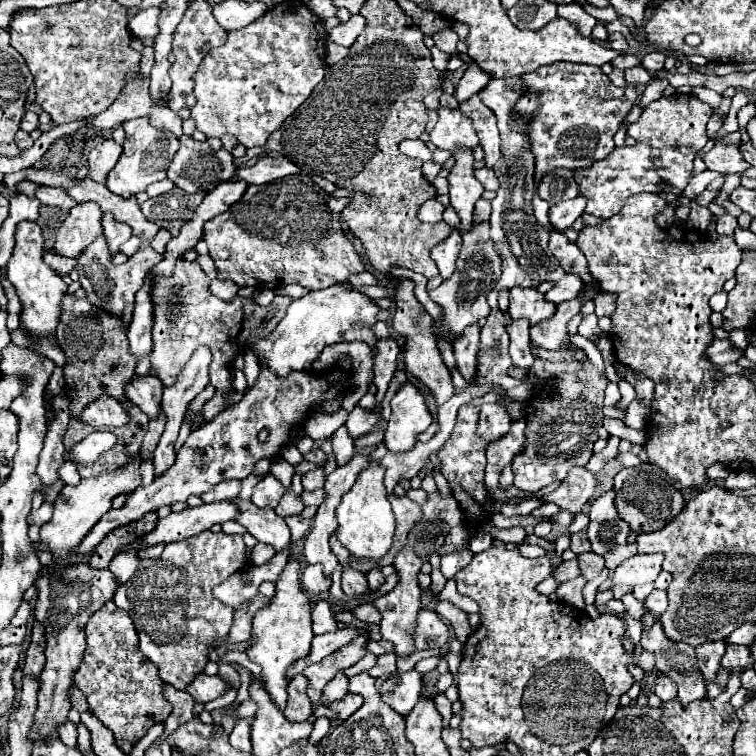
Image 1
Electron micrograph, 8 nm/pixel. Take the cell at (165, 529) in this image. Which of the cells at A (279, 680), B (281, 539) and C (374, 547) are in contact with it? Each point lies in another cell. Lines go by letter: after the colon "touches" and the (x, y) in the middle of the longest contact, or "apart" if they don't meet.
A: apart
B: touches (237, 508)
C: apart

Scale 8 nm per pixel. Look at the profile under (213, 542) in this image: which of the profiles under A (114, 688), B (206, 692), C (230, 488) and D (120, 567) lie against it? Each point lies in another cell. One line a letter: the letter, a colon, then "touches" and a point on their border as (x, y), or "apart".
A: touches (138, 639)
B: touches (191, 679)
C: apart
D: touches (133, 573)

